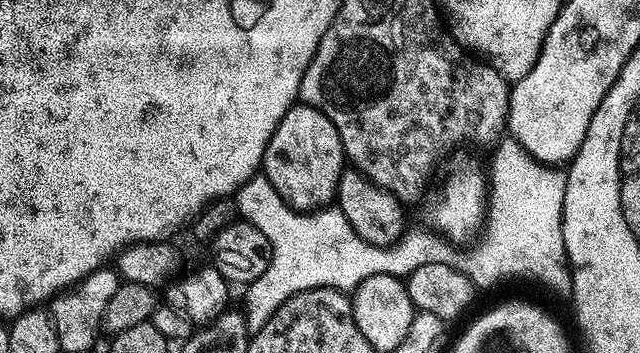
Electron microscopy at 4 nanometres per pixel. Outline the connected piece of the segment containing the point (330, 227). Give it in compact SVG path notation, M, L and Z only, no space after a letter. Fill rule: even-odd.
M263 173L253 175L237 190L235 202L238 216L244 222L255 225L271 245L267 269L263 269L260 277L244 288L245 299L249 302L245 312L250 336L259 333L259 329L267 325L267 321L276 313L279 305L283 305L291 296L316 287L356 289L363 281L367 281L365 269L377 265L377 247L374 251L363 253L363 249L369 243L363 241L363 237L355 233L355 229L351 229L351 221L343 217L341 208L336 205L326 205L315 211L297 211L290 203L283 201L283 197L279 197L275 185L271 185L271 181Z

